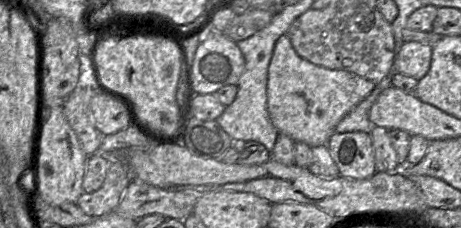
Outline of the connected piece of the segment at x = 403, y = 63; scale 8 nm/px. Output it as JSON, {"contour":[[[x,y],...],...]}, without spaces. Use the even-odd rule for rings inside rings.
{"contour":[[[405,42],[395,56],[395,72],[419,81],[429,71],[432,60],[432,46],[419,42]]]}

